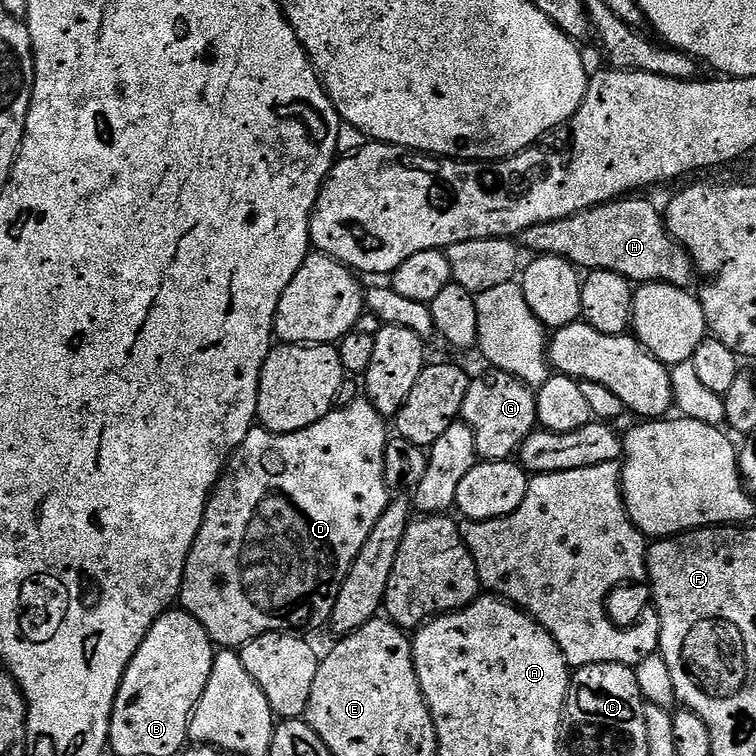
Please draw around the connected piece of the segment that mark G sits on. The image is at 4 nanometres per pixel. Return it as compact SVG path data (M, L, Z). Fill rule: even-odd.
M488 370L485 376L471 381L466 390L463 423L471 425L478 442L478 457L486 460L512 460L531 432L537 431L536 392L517 376Z

